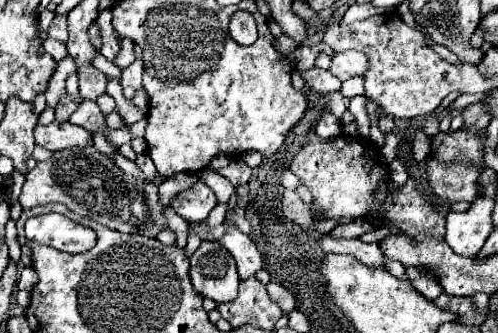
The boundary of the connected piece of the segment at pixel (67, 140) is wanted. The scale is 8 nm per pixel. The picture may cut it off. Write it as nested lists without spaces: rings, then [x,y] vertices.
[[[55,121],[47,127],[37,125],[35,141],[37,141],[37,145],[41,145],[49,151],[65,151],[65,149],[73,149],[73,147],[93,145],[91,133],[87,129],[71,125],[71,123],[55,123]]]

